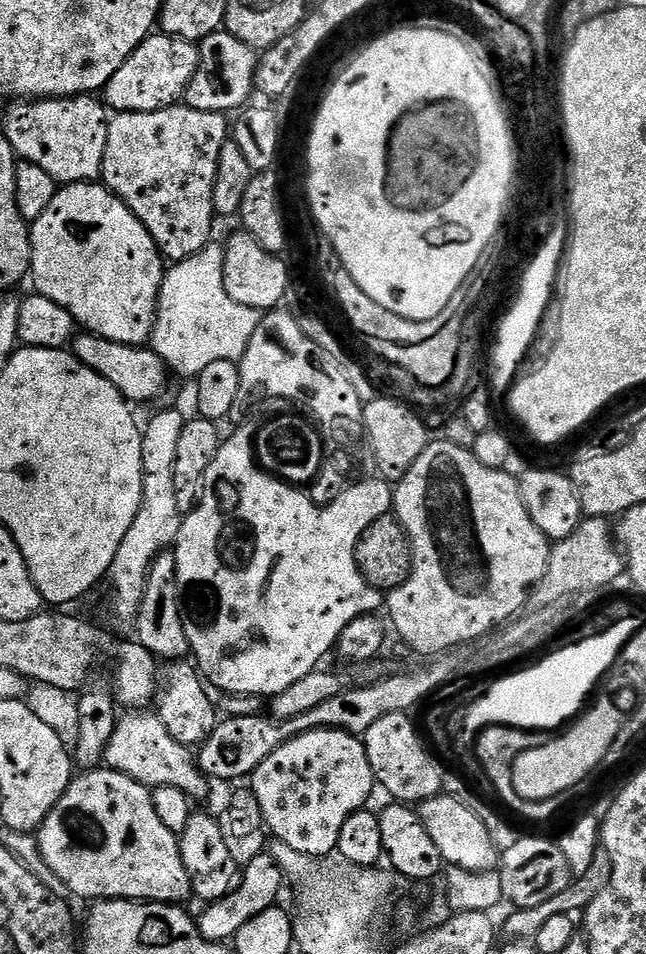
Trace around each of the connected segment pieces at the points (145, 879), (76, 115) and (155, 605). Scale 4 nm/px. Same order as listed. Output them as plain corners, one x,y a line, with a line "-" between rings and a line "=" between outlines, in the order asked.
107,766
80,775
38,829
46,866
66,882
73,897
91,902
135,900
179,905
187,901
193,895
192,879
182,862
180,841
177,833
166,830
159,820
148,785
=
95,95
32,98
27,102
12,102
3,116
2,135
10,142
10,146
14,146
17,157
25,164
42,166
42,170
46,170
46,174
50,174
50,178
54,178
57,185
87,184
101,179
110,112
=
175,551
160,552
148,571
140,609
134,621
135,639
160,662
180,662
189,655
188,639
180,617
178,562

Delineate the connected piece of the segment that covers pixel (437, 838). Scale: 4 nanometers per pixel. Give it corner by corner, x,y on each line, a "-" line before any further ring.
441,794
429,800
421,800
418,811
420,820
426,826
426,834
430,834
430,838
434,838
434,846
438,846
438,854
442,854
445,865
455,866
462,872
490,872
497,867
497,841
493,840
490,830
486,830
486,825
468,807
462,806
462,802

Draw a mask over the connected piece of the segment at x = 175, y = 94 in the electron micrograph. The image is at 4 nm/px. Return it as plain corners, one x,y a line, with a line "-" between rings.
150,34
132,51
130,58
116,68
116,73
106,82
102,89
102,100
113,113
121,112
156,112
160,108
171,108
179,105
184,99
184,92
190,86
200,61
199,47
191,40
183,40
177,36

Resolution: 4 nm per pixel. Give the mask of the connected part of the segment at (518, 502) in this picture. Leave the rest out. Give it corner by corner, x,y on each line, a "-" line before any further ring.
437,439
435,442
429,443
427,450
422,454
422,458
418,458
418,462
414,462
414,466
410,466
410,470
398,481
394,488
394,515
396,519
400,521
401,526
404,528
405,534
408,536
408,541
412,547
412,572
409,574
408,581
404,585
398,586
396,589
387,593
386,596
386,613
392,619
392,624
396,627
394,630
395,635
399,637
401,641
404,641
413,648
416,654
428,656
427,658
436,658
441,654
451,653
453,650
459,649
461,646
471,645
473,642
471,640
476,640
479,636
484,636
487,634
491,628
494,630
499,629
509,623
517,614
515,612
520,612
524,608
524,603
527,605
529,603
530,597
536,587
536,584
541,578
546,574
548,569
548,554
550,551
550,541
542,534
542,530
538,530
538,526
534,526
534,522
530,518
530,514
526,514
526,506
522,506
522,494
520,493
520,481
515,475
511,476
510,471
505,469
487,469
486,466
478,462
478,458
475,454
462,446
450,446
450,442
446,442
442,439

